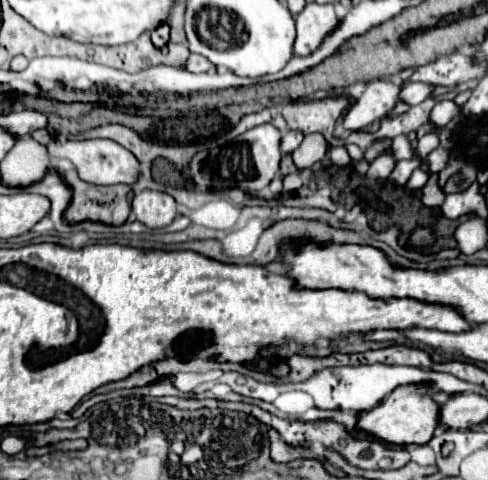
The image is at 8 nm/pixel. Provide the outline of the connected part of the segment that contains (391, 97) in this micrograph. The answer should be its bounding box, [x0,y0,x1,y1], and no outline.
[344,79,404,131]

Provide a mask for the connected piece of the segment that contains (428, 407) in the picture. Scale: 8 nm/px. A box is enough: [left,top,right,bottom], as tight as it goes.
[358,385,440,445]

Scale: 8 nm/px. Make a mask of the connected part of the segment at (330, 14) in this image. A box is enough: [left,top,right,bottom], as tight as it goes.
[294,3,338,55]

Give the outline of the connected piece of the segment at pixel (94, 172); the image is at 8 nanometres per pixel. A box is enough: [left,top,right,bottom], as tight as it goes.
[48,139,138,185]

